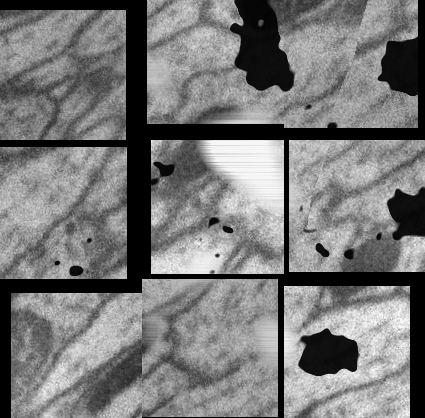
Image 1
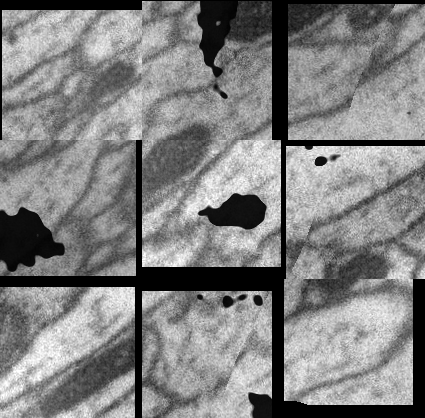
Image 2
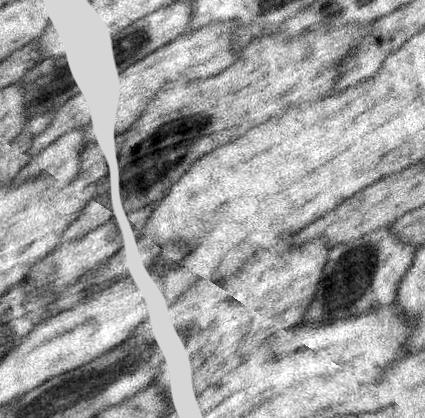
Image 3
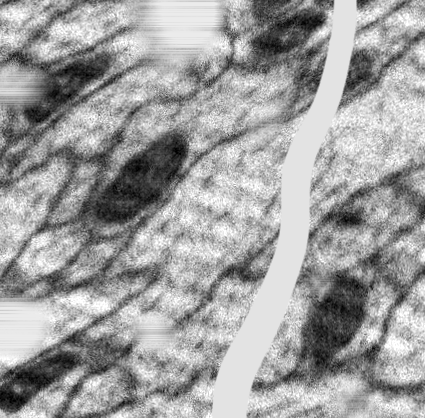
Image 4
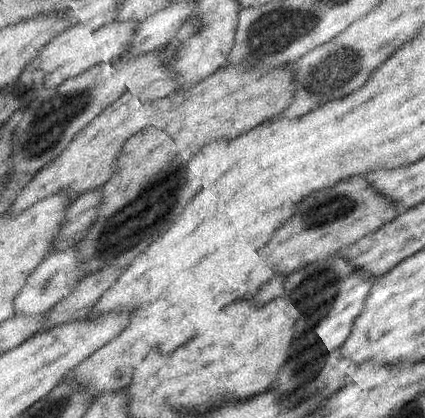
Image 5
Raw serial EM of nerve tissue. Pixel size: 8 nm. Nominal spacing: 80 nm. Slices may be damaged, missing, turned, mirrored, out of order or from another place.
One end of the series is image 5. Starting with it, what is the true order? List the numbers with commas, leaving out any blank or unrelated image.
5, 4, 3, 2, 1

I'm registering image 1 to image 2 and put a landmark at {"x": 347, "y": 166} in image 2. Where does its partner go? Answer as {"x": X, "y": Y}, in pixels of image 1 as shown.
{"x": 352, "y": 149}

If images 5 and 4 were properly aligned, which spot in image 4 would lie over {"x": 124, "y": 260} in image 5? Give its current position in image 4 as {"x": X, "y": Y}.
{"x": 111, "y": 238}

